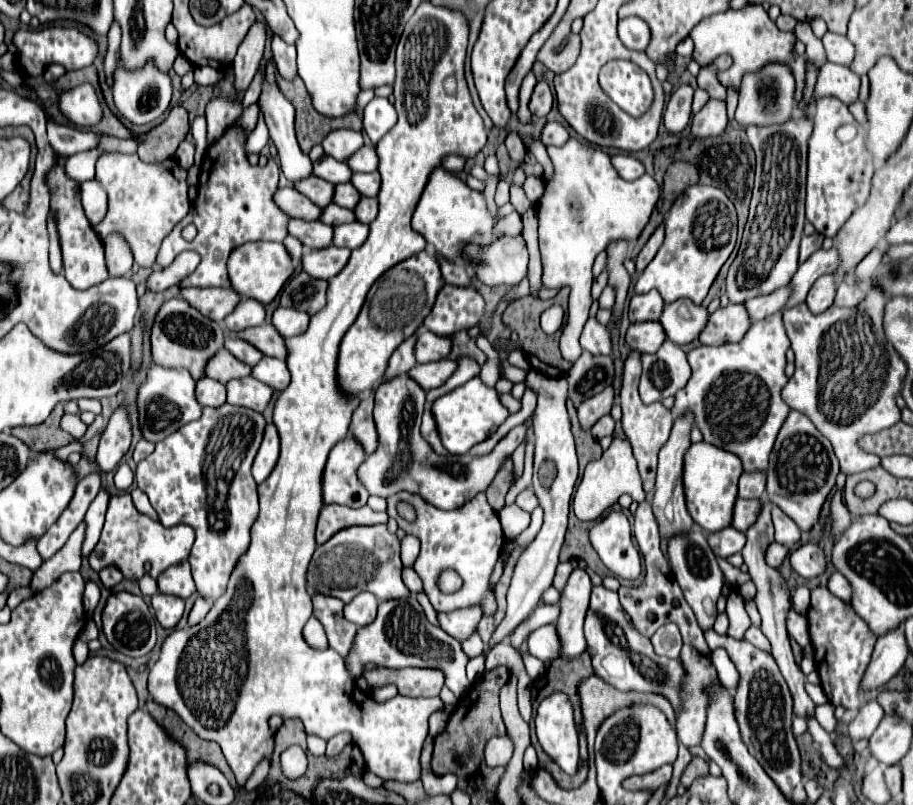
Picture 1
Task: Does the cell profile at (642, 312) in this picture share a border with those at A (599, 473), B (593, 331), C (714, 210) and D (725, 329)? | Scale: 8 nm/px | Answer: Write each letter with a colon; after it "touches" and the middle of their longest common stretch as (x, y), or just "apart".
A: apart
B: apart
C: touches (651, 290)
D: apart

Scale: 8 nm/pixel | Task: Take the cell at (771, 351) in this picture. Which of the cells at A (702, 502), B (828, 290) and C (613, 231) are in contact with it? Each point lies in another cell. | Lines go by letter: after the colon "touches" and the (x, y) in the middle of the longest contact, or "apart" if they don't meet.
A: touches (725, 450)
B: touches (814, 281)
C: apart

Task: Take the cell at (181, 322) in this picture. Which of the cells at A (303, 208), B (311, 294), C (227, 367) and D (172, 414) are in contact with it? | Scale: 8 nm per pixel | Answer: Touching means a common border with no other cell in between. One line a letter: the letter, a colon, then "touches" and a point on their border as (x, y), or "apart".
A: apart
B: apart
C: touches (209, 358)
D: touches (177, 368)

